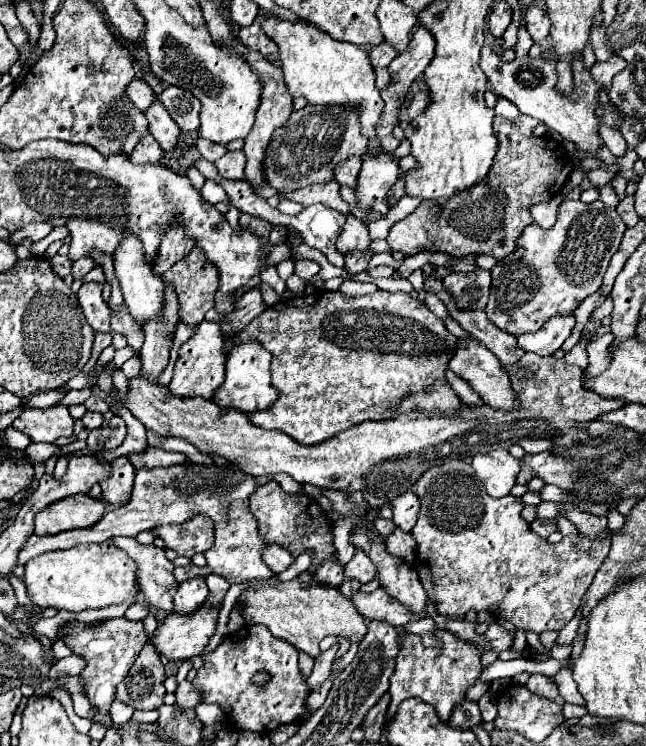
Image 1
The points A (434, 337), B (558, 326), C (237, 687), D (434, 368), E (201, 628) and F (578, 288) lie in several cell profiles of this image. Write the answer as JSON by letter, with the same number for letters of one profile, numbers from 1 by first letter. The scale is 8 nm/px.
{"A":1,"B":2,"C":3,"D":1,"E":4,"F":5}

